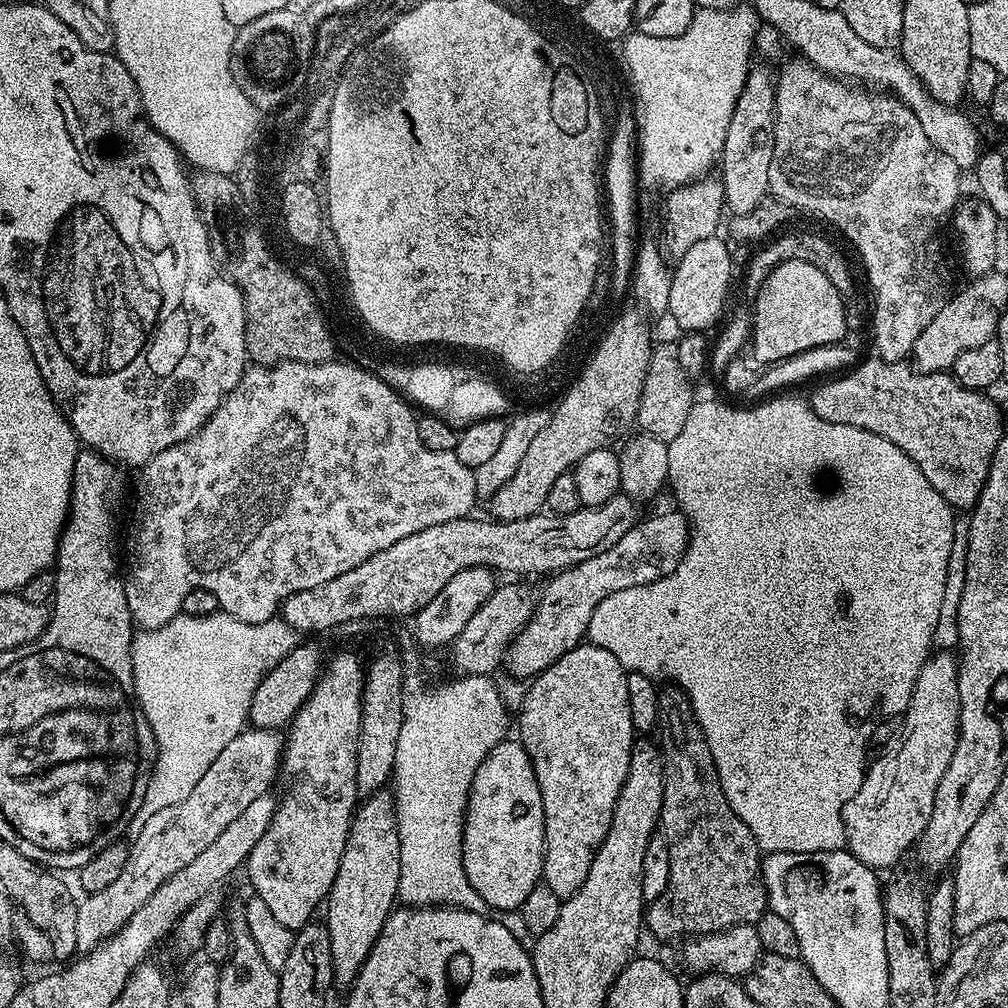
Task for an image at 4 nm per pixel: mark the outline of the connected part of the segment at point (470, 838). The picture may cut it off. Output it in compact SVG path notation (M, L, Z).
M506 738L503 740L482 762L482 766L478 766L478 770L474 774L474 782L468 792L468 811L464 813L462 862L466 870L466 878L470 878L470 886L474 886L474 890L488 903L489 909L495 911L496 908L500 912L508 912L511 908L512 911L520 909L522 902L526 902L526 894L530 894L530 890L534 890L534 886L541 883L544 874L544 807L542 806L542 790L538 786L538 778L534 774L534 766L519 739Z

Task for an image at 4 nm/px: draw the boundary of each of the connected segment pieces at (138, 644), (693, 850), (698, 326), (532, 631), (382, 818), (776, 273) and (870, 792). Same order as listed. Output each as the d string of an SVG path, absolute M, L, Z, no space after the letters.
M223 610L214 611L208 616L189 616L187 614L181 614L174 617L170 622L166 622L166 626L140 630L133 635L131 646L132 683L130 687L134 693L134 700L140 709L142 719L145 724L150 726L152 737L156 739L150 782L146 786L146 798L142 802L138 814L134 814L134 818L130 825L133 833L140 832L142 826L144 826L158 810L163 810L168 806L175 806L178 802L182 802L184 798L189 797L194 786L201 781L206 770L210 769L210 764L218 758L218 754L222 753L222 750L234 740L236 735L245 730L246 725L249 723L248 711L252 705L254 690L260 685L262 678L273 666L275 666L275 664L285 660L285 658L296 649L297 643L298 633L296 633L296 631L294 631L282 618L273 618L261 624L251 624L250 622L242 622L238 618L229 616L228 613Z
M679 695L667 697L666 711L658 724L658 733L660 732L659 747L662 749L662 759L664 762L664 801L660 811L659 831L662 833L664 845L668 848L670 854L670 878L668 879L668 888L662 890L662 894L657 900L651 901L646 908L646 928L653 932L660 940L676 940L681 938L691 938L693 936L703 936L706 932L725 932L727 928L733 928L739 924L755 924L768 908L768 895L764 889L764 879L760 877L760 862L762 859L762 849L754 834L750 834L750 828L734 810L730 810L730 802L726 802L726 794L720 785L718 770L714 766L714 758L710 754L710 746L702 734L696 721L692 719L687 707L679 708L681 697Z
M719 235L711 236L710 238L706 238L702 242L694 242L694 246L690 246L690 250L686 250L686 254L682 254L674 264L674 271L672 272L672 285L670 286L670 302L668 303L668 316L670 320L673 320L674 323L677 324L681 329L679 330L681 333L687 334L690 332L702 332L707 333L709 331L708 328L712 328L716 323L719 325L721 321L725 319L726 310L724 312L724 307L728 304L728 287L732 284L732 256L728 253L728 248L726 245L720 241L721 237Z
M679 510L660 512L649 520L641 519L610 550L562 572L549 575L544 593L538 596L528 625L513 636L506 653L506 668L516 676L535 678L581 643L588 635L590 620L602 598L635 584L649 584L668 576L688 549L688 519Z
M381 790L367 797L357 807L352 817L352 829L348 832L344 853L338 866L338 874L328 892L328 933L330 934L330 954L332 955L332 974L337 985L350 986L362 970L374 942L380 936L384 923L388 921L398 897L398 832L396 830L396 801L393 793Z
M802 261L782 262L769 274L760 292L755 296L750 352L753 352L764 366L771 366L811 348L839 344L848 329L845 322L845 305L845 297L838 294L834 284L817 266Z
M940 650L935 654L929 655L928 661L922 666L922 670L918 674L918 682L914 686L914 694L908 703L908 711L903 713L902 734L898 738L896 744L892 744L883 749L879 753L880 756L871 761L870 767L864 773L864 781L858 790L858 794L854 794L854 798L850 798L850 802L846 802L844 807L844 834L846 837L847 851L851 852L854 858L858 858L858 862L862 862L867 868L873 870L881 870L880 868L892 868L904 855L909 855L910 849L919 841L920 836L926 830L926 826L930 822L930 814L934 810L934 794L938 790L938 782L942 778L942 774L946 774L946 766L950 766L950 758L954 754L954 746L958 742L958 734L960 733L960 695L958 694L958 686L956 685L956 677L958 675L958 660L955 655L948 650Z

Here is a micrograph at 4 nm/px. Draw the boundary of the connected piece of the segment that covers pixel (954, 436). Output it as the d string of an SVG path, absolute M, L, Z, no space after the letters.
M861 359L851 370L825 379L828 380L825 384L813 390L810 403L818 418L826 418L842 426L858 426L862 430L870 430L870 434L878 434L878 438L886 438L886 442L894 442L894 446L898 446L898 450L906 453L922 474L926 474L926 482L942 494L952 509L975 508L982 486L986 486L994 450L1002 435L999 406L988 397L991 395L959 384L951 371L922 372L914 370L908 362L871 359Z

